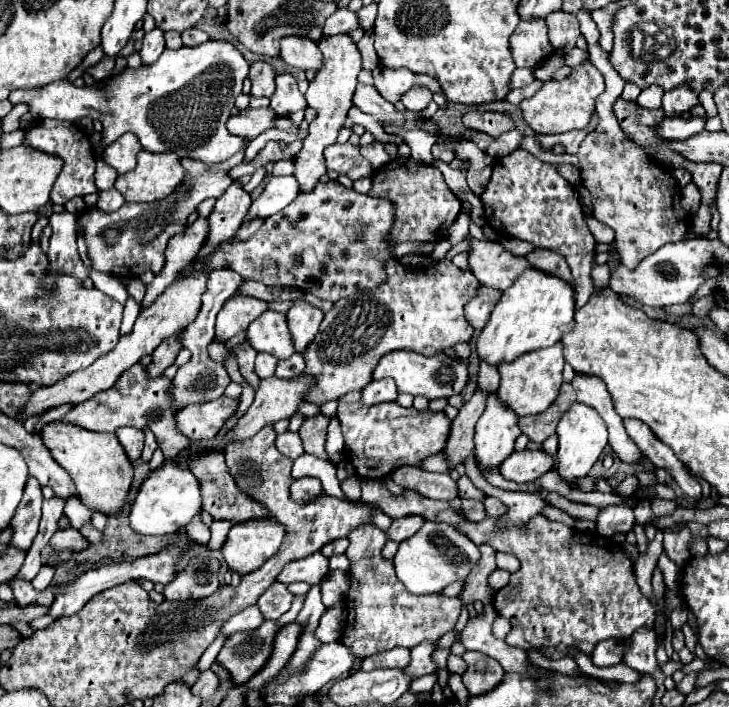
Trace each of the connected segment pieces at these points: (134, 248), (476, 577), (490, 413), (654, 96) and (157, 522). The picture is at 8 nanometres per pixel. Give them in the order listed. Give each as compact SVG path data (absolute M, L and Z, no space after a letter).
M244 148L240 154L230 156L226 162L220 162L216 166L206 166L204 162L194 162L192 158L184 158L182 166L186 168L186 184L176 194L168 196L162 202L152 204L138 204L138 202L126 202L120 210L106 214L98 208L88 208L80 218L78 224L84 228L84 238L88 244L88 258L92 262L92 268L108 270L114 276L132 276L150 270L158 274L164 268L164 250L168 246L168 240L176 236L178 232L184 232L186 218L196 210L196 206L206 200L208 196L220 196L230 184L232 178L226 176L226 172L244 162Z
M480 544L480 552L482 552L480 562L472 568L468 578L464 580L462 592L458 594L458 598L462 600L462 606L470 606L474 602L492 604L494 590L488 586L488 576L496 570L496 560L494 560L496 552L488 544Z
M490 394L474 436L474 456L478 468L482 472L498 468L514 452L514 440L518 434L518 416L514 416L512 410L506 410L506 406L502 408L496 394Z
M648 86L646 90L642 90L642 94L638 96L638 104L642 108L648 108L648 110L658 110L662 106L662 88L658 86Z
M178 464L162 466L154 470L152 476L142 482L138 496L130 510L130 528L144 536L164 536L182 530L192 516L202 510L202 496L200 496L200 482L188 468L180 468Z

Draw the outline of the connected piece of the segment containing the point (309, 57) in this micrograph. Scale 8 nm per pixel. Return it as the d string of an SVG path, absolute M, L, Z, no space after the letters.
M282 38L280 42L280 58L298 70L320 70L322 68L322 52L318 50L316 42L308 38Z

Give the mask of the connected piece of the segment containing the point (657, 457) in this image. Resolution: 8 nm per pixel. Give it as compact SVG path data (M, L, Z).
M626 418L624 420L624 426L630 434L630 438L640 446L640 450L644 452L644 456L656 466L656 468L664 468L672 474L672 478L676 480L676 484L680 486L680 490L694 498L694 500L700 500L702 498L702 486L696 478L690 476L690 472L686 470L686 466L676 458L676 454L666 446L662 444L654 434L652 430L646 430L646 424L640 424L638 420L632 420L632 418Z

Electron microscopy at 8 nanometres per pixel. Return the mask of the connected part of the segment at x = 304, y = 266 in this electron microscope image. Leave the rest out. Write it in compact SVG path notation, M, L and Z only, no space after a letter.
M320 182L308 194L298 194L298 198L288 204L278 214L264 220L264 226L248 240L238 242L230 238L206 258L206 272L230 268L238 272L244 280L258 280L266 286L296 286L304 292L312 292L322 300L336 302L348 298L360 290L370 290L386 280L384 262L390 258L394 244L388 240L394 224L394 206L380 198L370 198L368 194L358 194L352 188L344 188L340 182Z

